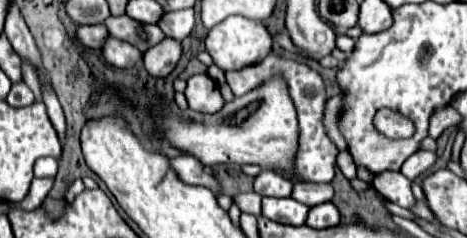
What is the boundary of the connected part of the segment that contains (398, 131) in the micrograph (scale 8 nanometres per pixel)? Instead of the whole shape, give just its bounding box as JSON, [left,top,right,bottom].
[373,109,415,139]

